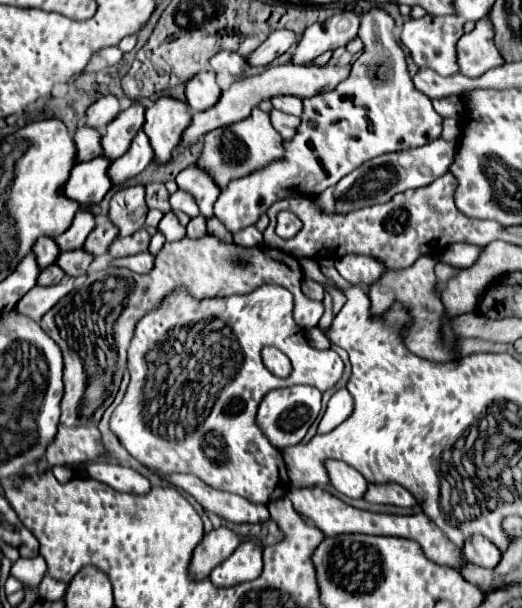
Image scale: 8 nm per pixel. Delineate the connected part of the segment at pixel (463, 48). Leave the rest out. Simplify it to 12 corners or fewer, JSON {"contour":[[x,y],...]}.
{"contour":[[488,17],[460,37],[456,63],[476,77],[500,67]]}

